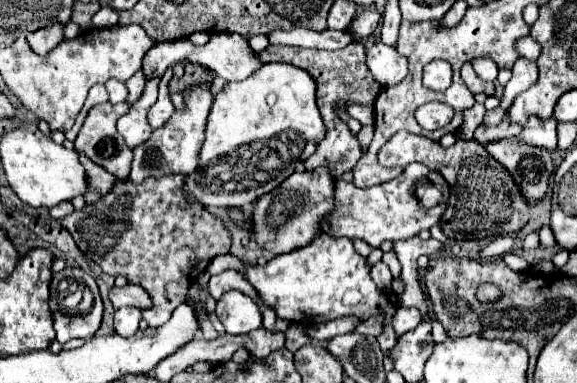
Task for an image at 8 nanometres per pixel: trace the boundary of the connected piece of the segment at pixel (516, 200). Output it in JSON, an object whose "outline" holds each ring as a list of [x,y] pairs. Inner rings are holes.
{"outline":[[[397,132],[379,152],[379,164],[383,166],[407,166],[421,162],[429,170],[437,170],[449,184],[449,200],[439,222],[449,240],[481,240],[493,236],[505,236],[519,232],[529,222],[529,204],[523,198],[517,184],[511,182],[511,174],[475,140],[457,140],[451,148],[443,148],[439,142],[431,142],[425,136],[411,132]]]}

